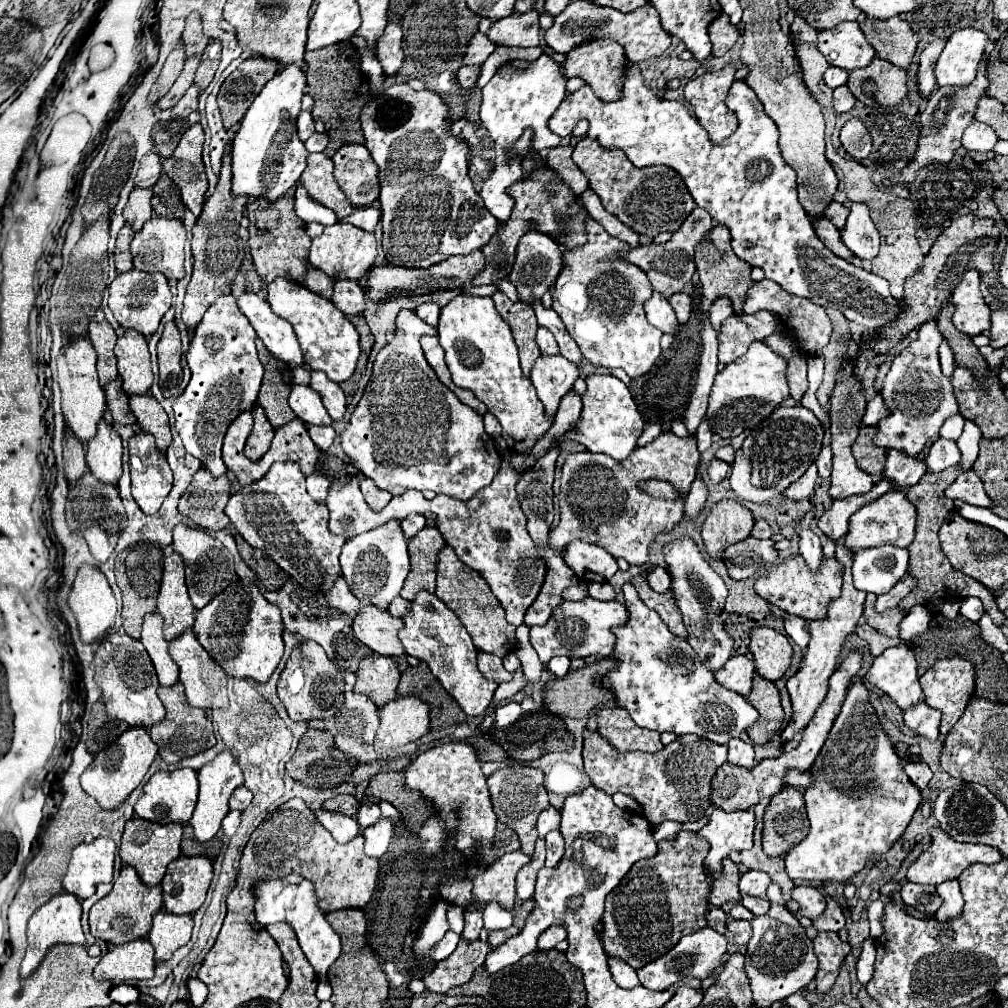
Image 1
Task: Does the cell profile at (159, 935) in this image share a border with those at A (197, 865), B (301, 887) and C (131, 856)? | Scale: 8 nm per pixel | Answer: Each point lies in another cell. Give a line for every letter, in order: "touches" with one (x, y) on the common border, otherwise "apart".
A: touches (176, 913)
B: apart
C: apart

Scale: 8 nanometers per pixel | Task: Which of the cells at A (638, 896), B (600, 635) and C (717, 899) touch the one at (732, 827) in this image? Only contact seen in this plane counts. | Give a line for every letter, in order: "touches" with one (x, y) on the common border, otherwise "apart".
A: touches (707, 853)
B: apart
C: touches (721, 865)

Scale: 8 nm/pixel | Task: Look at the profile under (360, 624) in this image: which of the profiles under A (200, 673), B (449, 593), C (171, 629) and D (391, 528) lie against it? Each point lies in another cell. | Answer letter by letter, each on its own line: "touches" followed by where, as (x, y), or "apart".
A: apart
B: apart
C: apart
D: touches (375, 605)

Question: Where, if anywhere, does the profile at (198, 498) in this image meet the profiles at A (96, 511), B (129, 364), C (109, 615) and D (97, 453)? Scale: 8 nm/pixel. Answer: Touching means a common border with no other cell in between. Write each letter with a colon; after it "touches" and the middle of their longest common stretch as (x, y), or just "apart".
A: apart
B: apart
C: apart
D: apart

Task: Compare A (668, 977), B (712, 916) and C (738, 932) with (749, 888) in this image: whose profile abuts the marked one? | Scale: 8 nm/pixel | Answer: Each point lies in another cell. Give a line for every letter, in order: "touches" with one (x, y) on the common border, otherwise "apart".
A: apart
B: apart
C: apart

